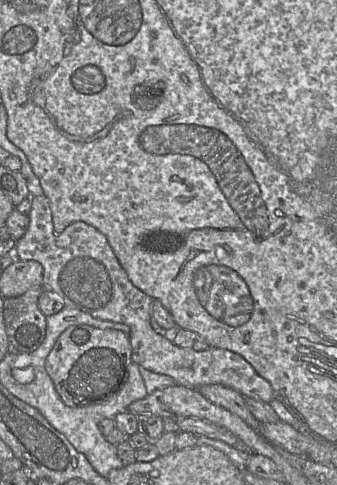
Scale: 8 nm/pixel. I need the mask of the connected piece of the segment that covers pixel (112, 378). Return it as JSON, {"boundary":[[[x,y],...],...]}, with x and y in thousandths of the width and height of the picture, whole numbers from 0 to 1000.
{"boundary":[[[252,668],[199,676],[166,701],[134,744],[134,761],[190,833],[205,839],[300,831],[356,806],[392,748],[383,689]]]}

